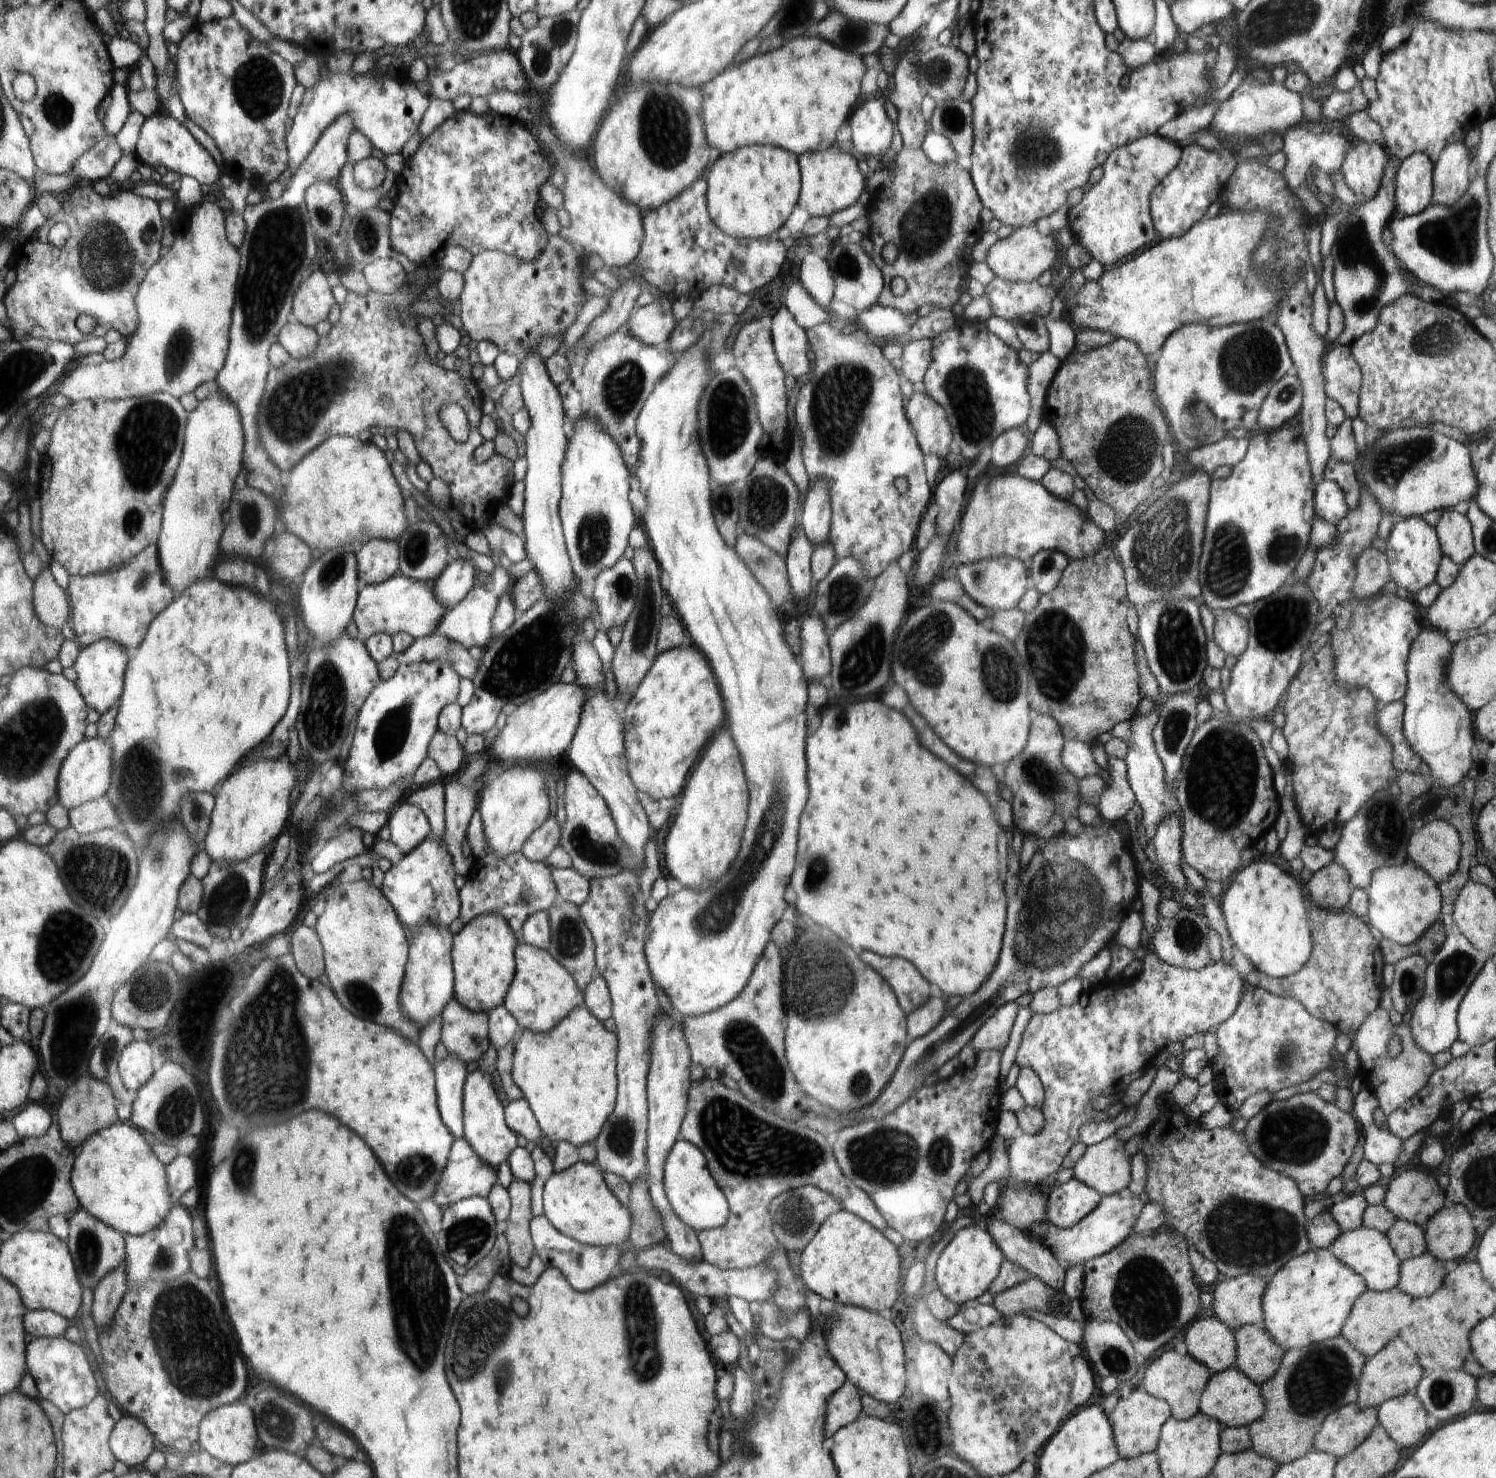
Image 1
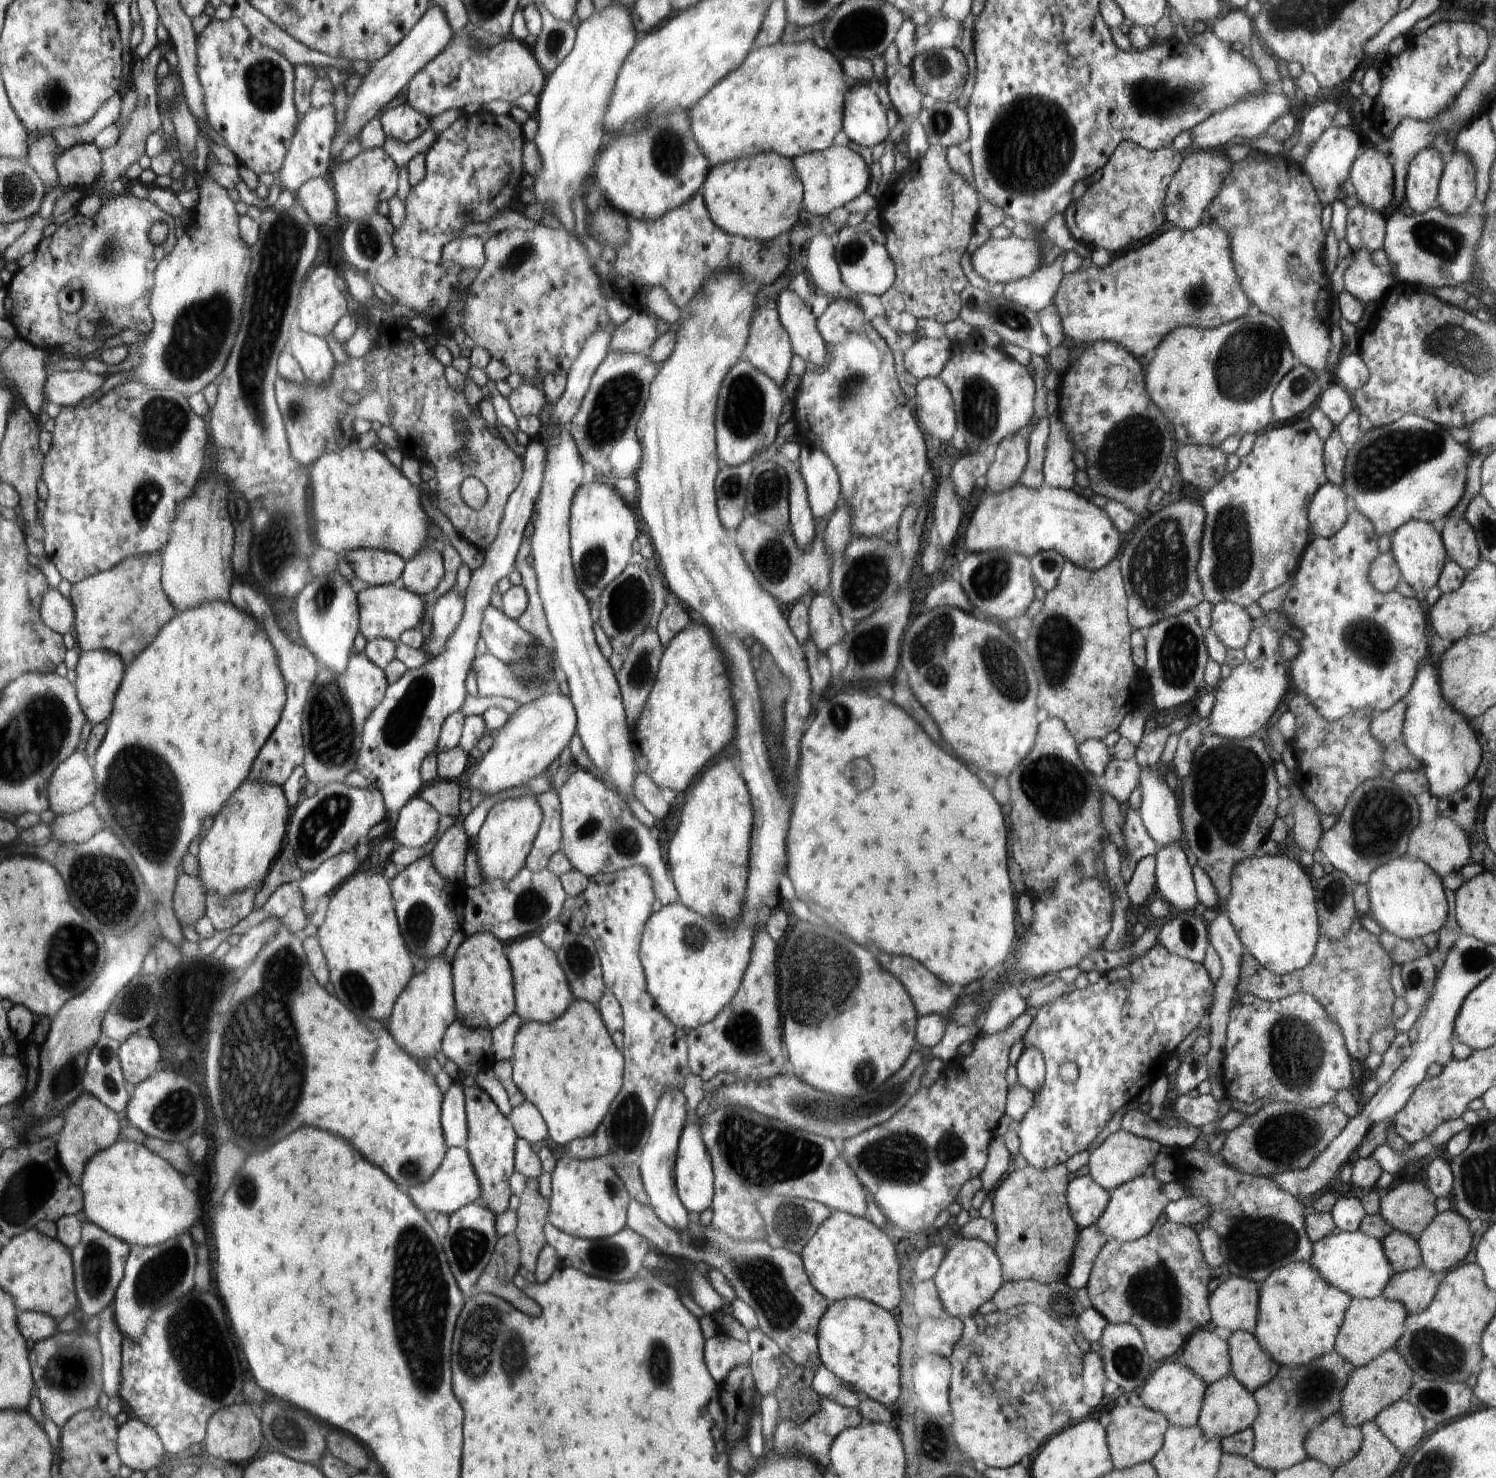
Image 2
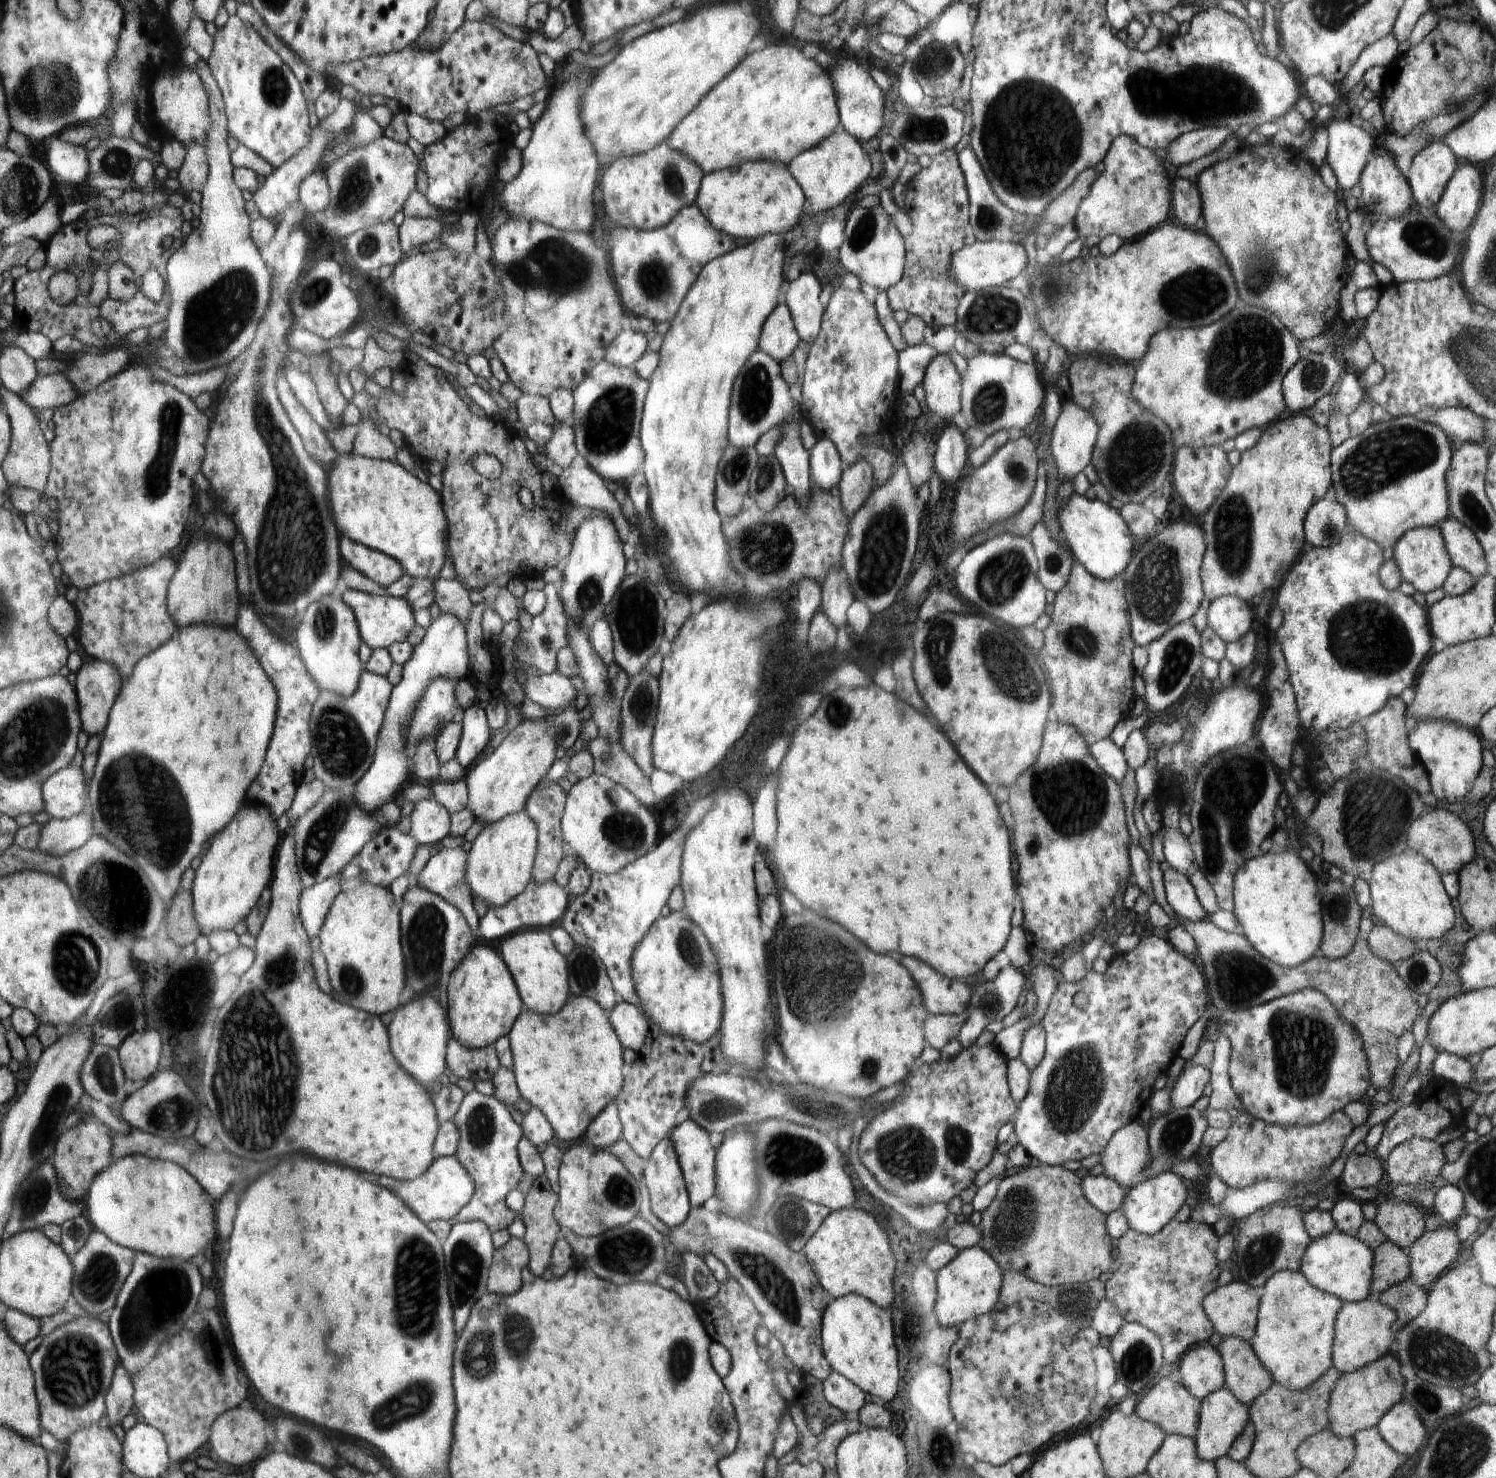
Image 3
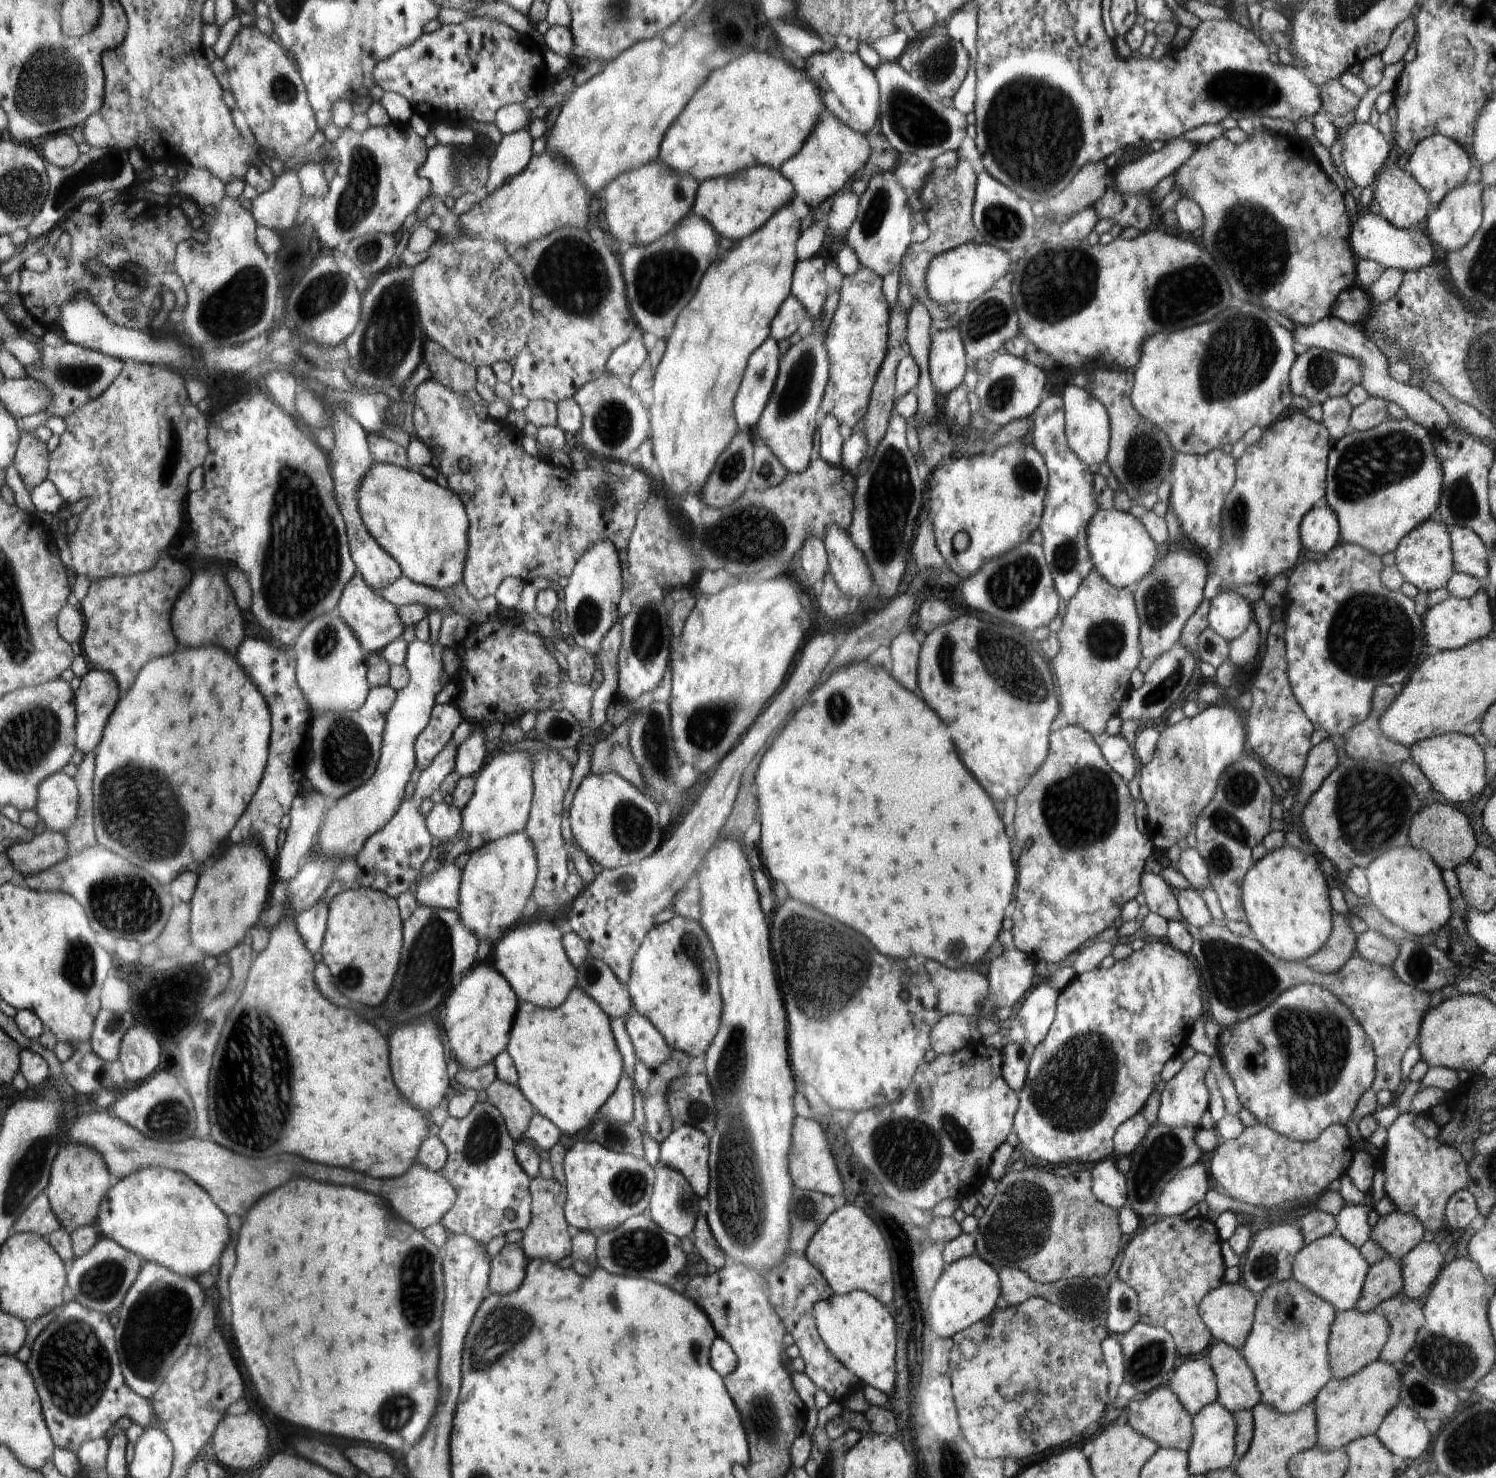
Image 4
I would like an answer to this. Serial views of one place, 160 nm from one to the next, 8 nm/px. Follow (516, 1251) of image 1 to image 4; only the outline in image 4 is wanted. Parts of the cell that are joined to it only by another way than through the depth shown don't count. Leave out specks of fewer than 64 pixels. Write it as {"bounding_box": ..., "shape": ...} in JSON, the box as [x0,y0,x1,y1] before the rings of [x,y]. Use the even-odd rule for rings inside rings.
{"bounding_box":[520,1175,570,1263],"shape":[[[538,1175],[531,1179],[530,1191],[533,1218],[528,1228],[523,1230],[520,1246],[530,1261],[548,1259],[550,1262],[557,1263],[570,1254],[570,1234],[568,1234],[568,1222],[564,1216],[567,1187],[554,1177],[548,1180]]]}

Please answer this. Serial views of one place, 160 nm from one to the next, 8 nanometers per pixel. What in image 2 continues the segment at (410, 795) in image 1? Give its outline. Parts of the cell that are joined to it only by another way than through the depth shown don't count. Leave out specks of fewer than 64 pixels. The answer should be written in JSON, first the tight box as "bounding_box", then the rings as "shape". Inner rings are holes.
{"bounding_box":[418,779,460,816],"shape":[[[440,779],[424,785],[418,796],[429,802],[439,814],[460,816],[460,789],[458,781]]]}

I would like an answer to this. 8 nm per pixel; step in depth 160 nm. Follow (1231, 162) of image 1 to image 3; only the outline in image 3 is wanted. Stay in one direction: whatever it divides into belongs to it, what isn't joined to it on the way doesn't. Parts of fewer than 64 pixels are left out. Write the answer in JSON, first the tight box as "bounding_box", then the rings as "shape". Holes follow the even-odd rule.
{"bounding_box":[1172,177,1202,226],"shape":[[[1175,177],[1172,212],[1183,226],[1194,226],[1202,216],[1202,201],[1195,180]]]}

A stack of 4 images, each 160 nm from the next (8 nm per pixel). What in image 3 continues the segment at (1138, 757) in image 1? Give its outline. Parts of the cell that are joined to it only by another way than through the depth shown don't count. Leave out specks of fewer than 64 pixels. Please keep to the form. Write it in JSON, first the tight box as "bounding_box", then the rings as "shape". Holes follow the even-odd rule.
{"bounding_box":[1160,828,1194,876],"shape":[[[1160,828],[1165,834],[1163,842],[1163,862],[1178,872],[1189,876],[1194,868],[1194,853],[1190,841],[1178,829]]]}

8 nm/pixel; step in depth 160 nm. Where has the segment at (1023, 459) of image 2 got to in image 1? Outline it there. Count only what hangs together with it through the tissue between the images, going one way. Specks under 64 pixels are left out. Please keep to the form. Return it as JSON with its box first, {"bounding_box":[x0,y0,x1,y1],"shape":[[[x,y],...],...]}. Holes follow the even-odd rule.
{"bounding_box":[991,429,1028,468],"shape":[[[1018,429],[1004,431],[996,437],[992,444],[991,460],[994,466],[1006,468],[1020,460],[1024,455],[1024,450],[1028,448],[1028,442],[1024,434]]]}

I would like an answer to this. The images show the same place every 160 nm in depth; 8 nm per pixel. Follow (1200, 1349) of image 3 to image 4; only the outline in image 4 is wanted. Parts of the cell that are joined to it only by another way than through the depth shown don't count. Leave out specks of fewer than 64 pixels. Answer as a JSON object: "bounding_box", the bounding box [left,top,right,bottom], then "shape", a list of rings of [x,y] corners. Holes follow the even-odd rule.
{"bounding_box":[1167,1359,1218,1416],"shape":[[[1206,1359],[1182,1362],[1167,1384],[1174,1390],[1182,1408],[1193,1416],[1218,1399],[1216,1376]]]}

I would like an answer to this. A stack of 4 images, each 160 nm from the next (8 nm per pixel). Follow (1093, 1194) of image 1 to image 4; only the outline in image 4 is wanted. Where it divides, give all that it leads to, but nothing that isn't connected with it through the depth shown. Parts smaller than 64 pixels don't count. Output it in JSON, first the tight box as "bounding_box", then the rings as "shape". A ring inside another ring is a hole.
{"bounding_box":[1091,1157,1128,1210],"shape":[[[1117,1157],[1098,1162],[1091,1171],[1092,1194],[1098,1202],[1120,1210],[1125,1207],[1128,1198],[1125,1175],[1116,1166]]]}

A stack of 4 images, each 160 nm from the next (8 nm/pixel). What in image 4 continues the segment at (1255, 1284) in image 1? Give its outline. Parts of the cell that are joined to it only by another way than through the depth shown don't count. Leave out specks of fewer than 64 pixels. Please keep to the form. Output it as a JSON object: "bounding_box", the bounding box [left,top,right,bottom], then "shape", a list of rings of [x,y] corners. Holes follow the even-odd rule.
{"bounding_box":[1199,1282,1256,1350],"shape":[[[1238,1282],[1223,1283],[1200,1302],[1199,1316],[1211,1333],[1213,1341],[1226,1342],[1241,1350],[1252,1330],[1256,1308],[1256,1298],[1247,1287],[1244,1288]]]}

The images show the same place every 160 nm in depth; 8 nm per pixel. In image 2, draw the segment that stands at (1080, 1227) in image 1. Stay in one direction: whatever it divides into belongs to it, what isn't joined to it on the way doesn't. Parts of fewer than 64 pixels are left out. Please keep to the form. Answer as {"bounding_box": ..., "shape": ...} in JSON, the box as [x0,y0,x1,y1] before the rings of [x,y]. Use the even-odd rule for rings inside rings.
{"bounding_box":[1096,1175,1170,1241],"shape":[[[1142,1175],[1112,1190],[1108,1206],[1105,1206],[1102,1216],[1096,1222],[1097,1227],[1107,1236],[1107,1240],[1133,1241],[1148,1234],[1170,1202],[1162,1192],[1162,1185],[1163,1183],[1154,1175]]]}

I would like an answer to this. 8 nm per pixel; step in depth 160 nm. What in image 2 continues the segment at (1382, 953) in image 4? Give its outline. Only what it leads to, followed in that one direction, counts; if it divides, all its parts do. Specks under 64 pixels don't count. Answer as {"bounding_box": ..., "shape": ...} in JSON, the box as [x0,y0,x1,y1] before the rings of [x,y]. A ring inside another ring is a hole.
{"bounding_box":[1379,930,1437,966],"shape":[[[1382,930],[1379,941],[1393,962],[1402,966],[1404,963],[1430,954],[1437,944],[1437,935],[1429,934],[1425,939],[1420,937],[1406,940]]]}

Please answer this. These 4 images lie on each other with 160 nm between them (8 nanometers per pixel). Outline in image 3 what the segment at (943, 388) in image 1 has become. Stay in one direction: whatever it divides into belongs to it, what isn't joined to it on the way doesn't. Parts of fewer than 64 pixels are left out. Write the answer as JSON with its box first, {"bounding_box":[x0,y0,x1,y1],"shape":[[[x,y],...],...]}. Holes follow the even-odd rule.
{"bounding_box":[961,354,1046,434],"shape":[[[986,354],[967,360],[968,370],[961,375],[961,410],[968,426],[991,434],[1012,427],[1028,426],[1043,405],[1046,385],[1040,383],[1034,363],[1023,363],[1002,354]]]}

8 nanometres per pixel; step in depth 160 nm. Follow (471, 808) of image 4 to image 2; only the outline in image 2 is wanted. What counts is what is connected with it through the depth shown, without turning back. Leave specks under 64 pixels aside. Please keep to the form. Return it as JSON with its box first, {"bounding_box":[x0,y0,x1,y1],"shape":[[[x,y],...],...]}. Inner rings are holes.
{"bounding_box":[468,692,577,798],"shape":[[[559,692],[546,693],[532,702],[521,705],[510,715],[506,724],[494,733],[492,748],[483,754],[482,761],[468,778],[469,789],[479,790],[486,798],[508,788],[526,785],[530,778],[546,772],[548,766],[560,756],[560,752],[570,744],[572,736],[577,733],[576,715],[572,702],[566,696],[560,696]]]}

